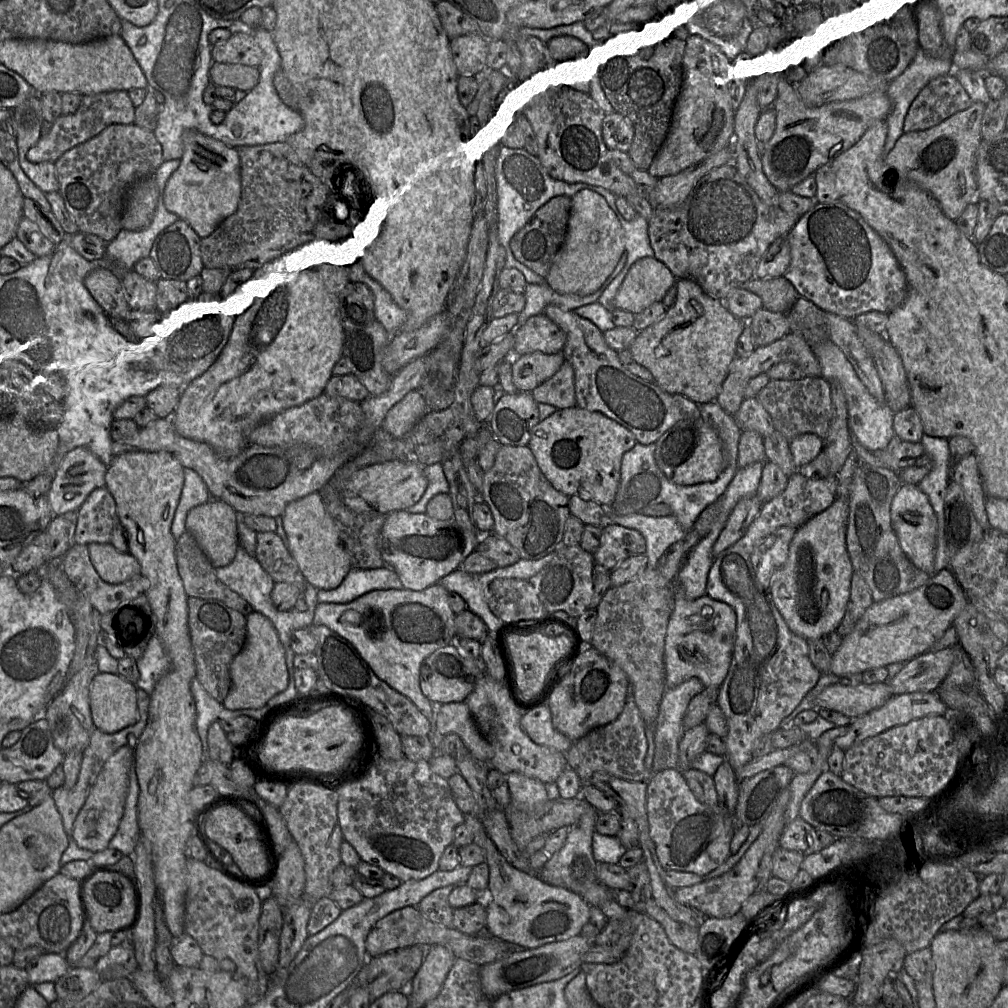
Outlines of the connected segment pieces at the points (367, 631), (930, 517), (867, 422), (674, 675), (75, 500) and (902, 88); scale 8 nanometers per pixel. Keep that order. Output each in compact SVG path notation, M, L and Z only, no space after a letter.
M435 583L422 591L405 588L373 590L346 604L318 603L314 609L312 624L324 625L348 640L380 680L409 698L430 721L428 737L435 750L441 751L441 743L445 735L441 735L436 729L437 707L423 695L420 689L420 666L435 650L456 641L455 616L448 603L448 591Z
M902 484L893 497L890 517L893 530L907 558L920 570L933 575L937 518L928 496L915 484Z
M831 340L816 346L814 351L821 365L822 377L829 383L840 385L843 390L847 403L849 429L857 442L871 452L884 450L895 435L893 429L894 413L886 404L880 404L876 401L859 379L843 352Z
M675 578L672 583L674 606L669 617L664 645L666 689L673 689L696 677L704 687L720 688L729 669L736 630L736 614L726 603L707 594L689 599Z
M79 446L68 451L62 457L47 493L53 515L77 511L95 488L105 486L107 466L86 447Z
M919 48L904 71L889 82L885 92L891 100L892 107L886 118L888 132L884 157L904 133L905 116L919 90L931 79L952 73L954 69L949 59L934 57Z

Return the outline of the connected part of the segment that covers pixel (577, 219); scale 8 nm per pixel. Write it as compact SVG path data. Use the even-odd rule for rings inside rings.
M587 186L572 197L564 241L545 277L553 290L563 294L585 296L597 290L625 252L624 229L616 213L594 186Z

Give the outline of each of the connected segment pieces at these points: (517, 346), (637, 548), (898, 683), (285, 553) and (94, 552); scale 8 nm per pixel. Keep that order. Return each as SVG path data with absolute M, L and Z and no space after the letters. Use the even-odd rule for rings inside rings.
M544 313L523 318L513 333L513 350L520 355L535 351L553 354L566 342L565 332Z
M610 523L603 527L600 545L593 556L595 563L611 572L625 559L645 551L646 542L640 532Z
M954 648L926 652L906 662L898 674L882 683L888 683L893 695L935 692L947 677L954 661Z
M257 532L255 558L262 568L277 582L288 582L300 589L300 595L307 581L287 546L276 532Z
M91 543L88 551L100 578L109 584L120 584L141 574L137 559L128 552L119 552L111 543Z

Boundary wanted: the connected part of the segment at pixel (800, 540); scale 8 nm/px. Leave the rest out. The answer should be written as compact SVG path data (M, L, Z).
M836 496L833 503L796 529L788 556L774 580L770 594L789 629L806 640L835 631L850 597L853 566L846 547L849 498Z

